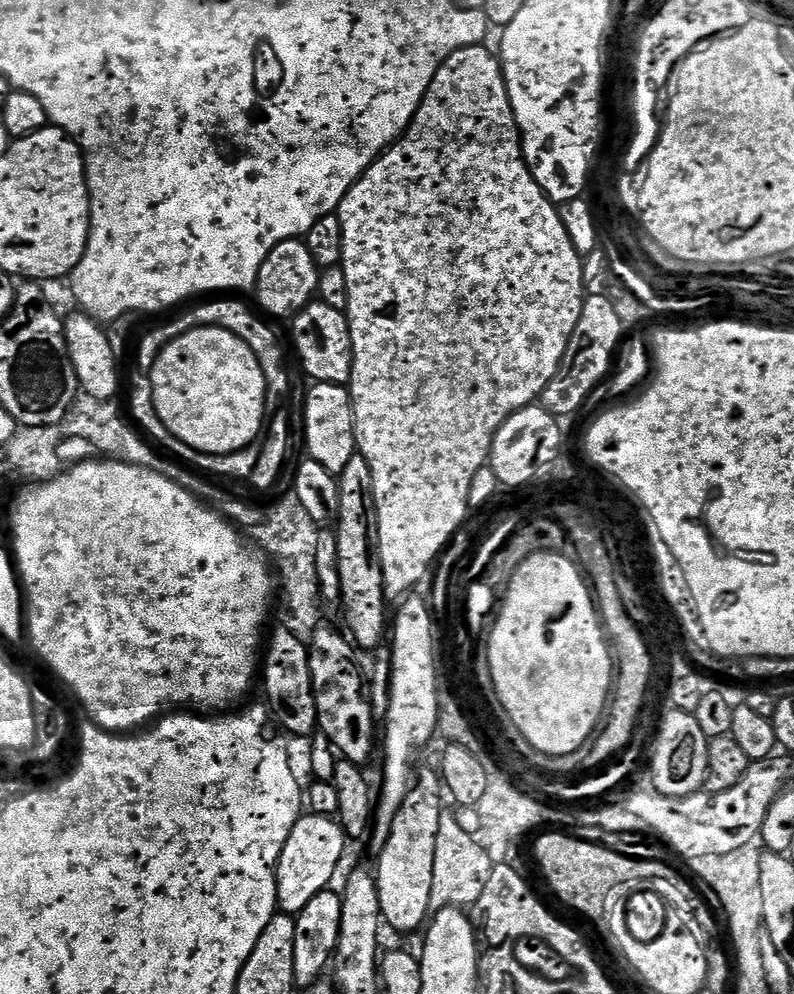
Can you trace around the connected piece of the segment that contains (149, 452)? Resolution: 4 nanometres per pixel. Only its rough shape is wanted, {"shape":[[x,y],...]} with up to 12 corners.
{"shape":[[79,395],[58,426],[108,458],[163,471],[190,493],[205,479],[160,457],[111,410]]}

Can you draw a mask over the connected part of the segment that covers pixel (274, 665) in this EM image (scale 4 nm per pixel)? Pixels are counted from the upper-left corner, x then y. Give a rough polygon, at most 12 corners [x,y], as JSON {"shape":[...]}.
{"shape":[[283,626],[262,652],[271,715],[311,737],[319,716],[309,645]]}

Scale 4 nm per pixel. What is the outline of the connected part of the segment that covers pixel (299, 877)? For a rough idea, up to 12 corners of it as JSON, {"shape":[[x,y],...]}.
{"shape":[[301,815],[276,863],[279,911],[298,914],[340,868],[331,816]]}

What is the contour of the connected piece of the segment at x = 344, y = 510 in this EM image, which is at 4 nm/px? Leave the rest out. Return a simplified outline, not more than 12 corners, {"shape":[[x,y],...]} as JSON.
{"shape":[[366,458],[338,474],[340,604],[357,649],[390,628]]}

